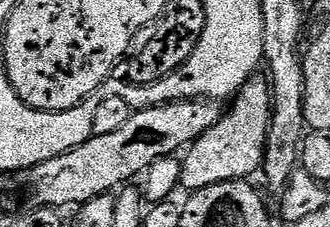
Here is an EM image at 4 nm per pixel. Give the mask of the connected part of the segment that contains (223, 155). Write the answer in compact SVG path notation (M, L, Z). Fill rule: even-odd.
M253 77L247 80L238 94L233 96L230 108L225 108L224 114L218 122L212 125L202 136L195 139L185 152L186 160L180 163L180 183L187 192L199 191L208 185L214 185L220 181L232 181L233 179L249 180L250 174L257 172L262 166L262 154L266 148L266 134L270 124L270 85L265 78Z

